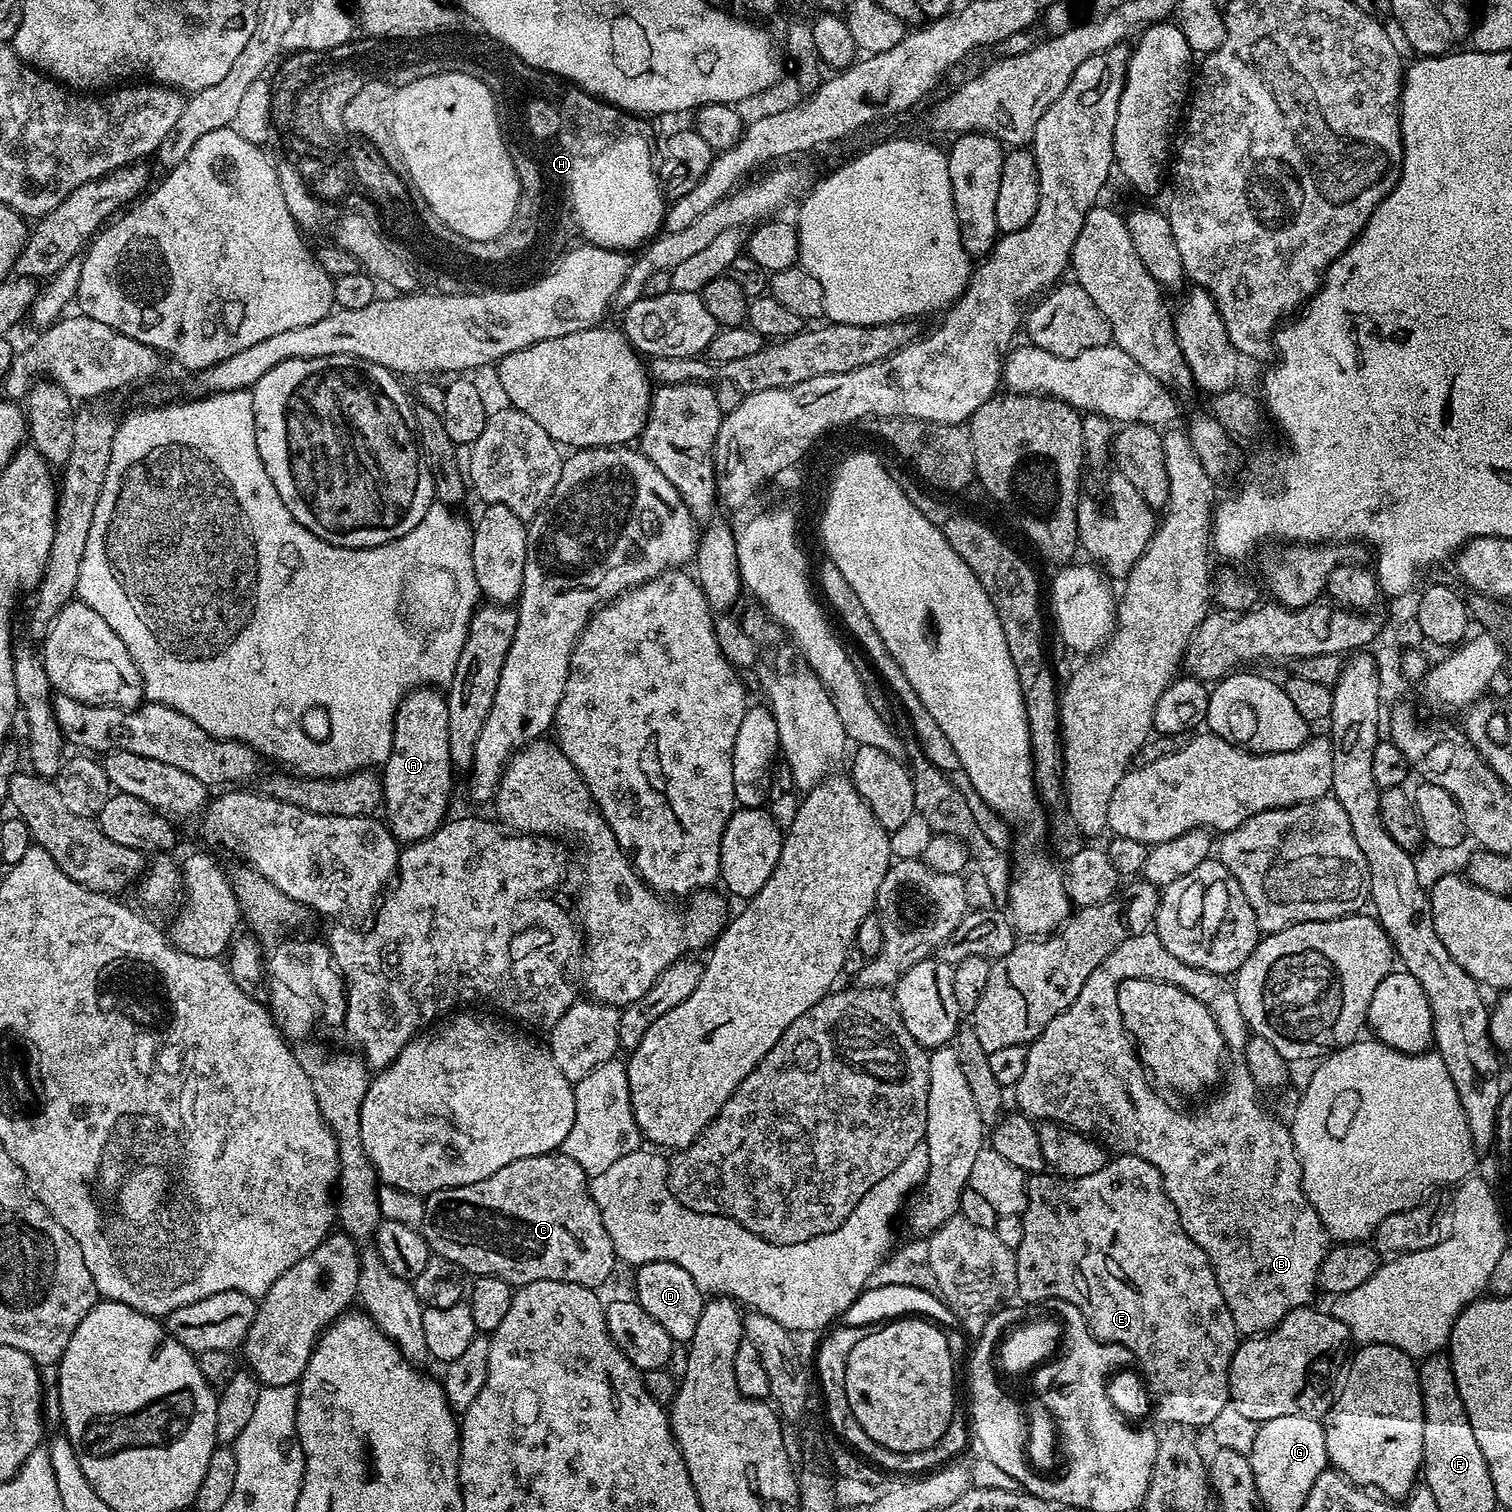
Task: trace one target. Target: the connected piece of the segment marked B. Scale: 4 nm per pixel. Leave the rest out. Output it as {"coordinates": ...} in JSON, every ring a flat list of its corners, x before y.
{"coordinates":[[1149,930,1142,933,1141,936,1126,938,1126,942,1122,942,1122,946,1118,946,1118,950,1114,950,1114,954,1110,954,1107,964,1098,970,1094,970,1094,974,1090,974,1090,978,1086,978,1086,986,1082,986,1082,994,1078,994,1078,998,1074,998,1072,1005,1062,1014,1058,1014,1058,1018,1054,1018,1054,1022,1050,1022,1050,1026,1046,1026,1042,1030,1042,1034,1037,1040,1033,1040,1031,1044,1027,1045,1028,1057,1026,1058,1026,1070,1022,1070,1022,1078,1018,1078,1018,1082,1014,1086,1016,1100,1020,1103,1017,1104,1019,1111,1036,1122,1055,1122,1061,1126,1067,1125,1069,1129,1085,1133,1089,1137,1100,1137,1109,1149,1116,1148,1112,1150,1115,1150,1117,1153,1141,1156,1144,1160,1151,1162,1160,1171,1160,1176,1164,1179,1164,1189,1168,1192,1170,1202,1174,1202,1174,1210,1178,1210,1178,1218,1188,1232,1188,1237,1198,1246,1202,1246,1202,1250,1210,1258,1212,1269,1218,1282,1218,1290,1222,1290,1222,1298,1230,1310,1230,1318,1234,1318,1234,1326,1236,1327,1237,1333,1241,1337,1251,1338,1270,1332,1273,1328,1277,1328,1280,1325,1282,1318,1286,1318,1286,1314,1290,1314,1296,1308,1309,1307,1313,1303,1312,1295,1318,1292,1320,1267,1330,1247,1328,1231,1324,1228,1324,1224,1320,1220,1320,1215,1316,1212,1316,1207,1308,1201,1308,1196,1304,1193,1304,1179,1302,1178,1300,1156,1296,1153,1296,1147,1292,1141,1292,1133,1289,1125,1285,1121,1283,1124,1278,1117,1271,1116,1260,1105,1260,1100,1256,1097,1258,1095,1256,1083,1252,1081,1250,1074,1246,1070,1232,1072,1229,1076,1227,1073,1222,1080,1222,1087,1224,1086,1224,1089,1209,1104,1202,1105,1197,1112,1179,1112,1178,1109,1171,1108,1159,1096,1161,1093,1150,1083,1149,1073,1141,1063,1137,1049,1134,1047,1134,1041,1127,1029,1124,1028,1122,1014,1119,1013,1116,988,1125,979,1134,979,1136,977,1161,980,1173,984,1188,994,1192,994,1194,998,1198,998,1199,1002,1204,1003,1209,1008,1214,1022,1220,1028,1225,1049,1229,1053,1243,1053,1245,1046,1248,1044,1250,1029,1246,1018,1242,1018,1242,1009,1238,1006,1235,987,1223,976,1219,976,1213,972,1207,972,1201,968,1195,968,1178,958,1174,958,1174,954,1170,954,1170,950,1166,950,1162,946,1162,942,1157,938,1155,931]]}

